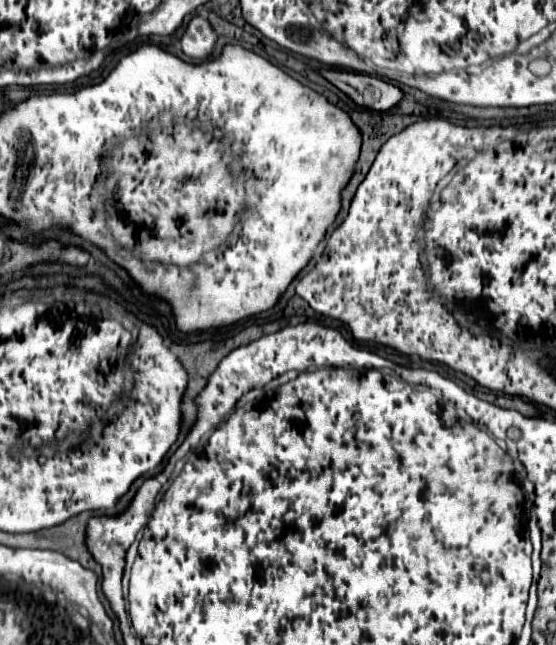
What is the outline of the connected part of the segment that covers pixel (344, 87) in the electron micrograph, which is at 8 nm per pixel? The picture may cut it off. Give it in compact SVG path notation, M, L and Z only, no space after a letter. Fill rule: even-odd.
M335 69L321 71L321 75L327 77L343 93L347 93L357 105L369 107L373 111L375 109L389 111L407 97L399 85L387 83L379 77L359 75L351 71L335 71Z

